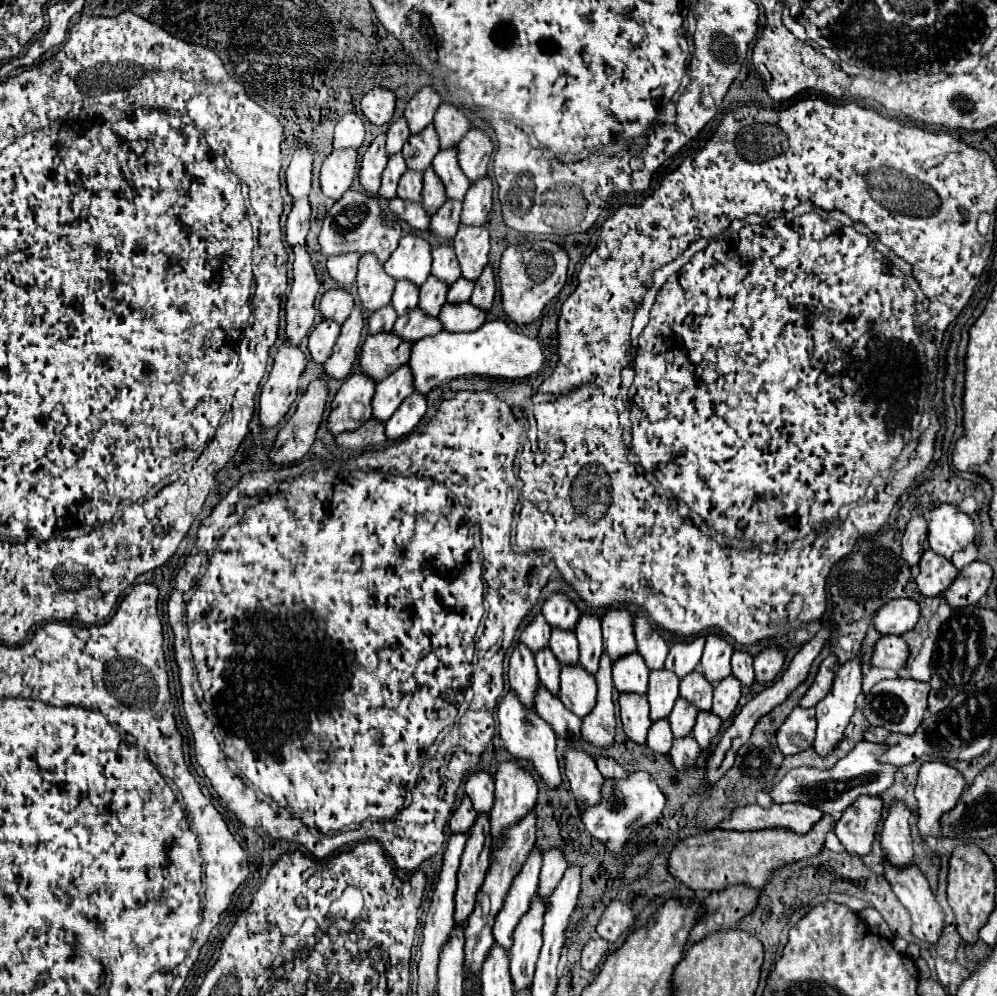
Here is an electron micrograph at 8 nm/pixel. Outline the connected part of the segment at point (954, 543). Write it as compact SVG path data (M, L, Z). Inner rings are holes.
M942 503L930 511L928 543L938 555L950 559L976 539L976 525L972 517L962 513L956 505Z

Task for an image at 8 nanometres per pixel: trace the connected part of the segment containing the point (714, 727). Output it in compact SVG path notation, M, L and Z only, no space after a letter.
M708 711L708 713L698 713L696 725L694 725L692 733L694 733L694 737L696 737L696 741L700 743L702 749L710 747L712 739L718 735L720 725L722 725L720 717L716 717L712 711Z

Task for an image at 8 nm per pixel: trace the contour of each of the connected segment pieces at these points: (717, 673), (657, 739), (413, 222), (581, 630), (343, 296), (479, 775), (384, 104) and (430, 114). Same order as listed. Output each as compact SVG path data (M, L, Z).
M708 633L706 635L706 647L704 647L704 655L700 659L700 673L706 675L706 679L710 683L718 683L720 679L728 677L732 673L730 669L730 657L732 657L732 645L720 637L718 633Z
M668 719L664 721L652 721L652 729L648 729L648 747L660 755L668 755L672 747L672 729L668 725Z
M394 197L394 199L390 201L390 211L392 211L398 219L406 221L414 231L426 231L428 225L430 225L428 211L426 211L420 203L412 205L412 201L400 201L398 197Z
M582 613L574 631L580 643L580 665L588 673L596 675L598 661L604 651L602 633L600 633L600 617L594 613Z
M330 289L320 299L320 311L324 317L344 323L354 307L354 295L348 289Z
M474 771L466 777L466 785L464 785L464 791L470 795L472 799L472 805L478 813L488 813L492 809L492 803L494 803L494 777L488 773L488 771Z
M378 85L362 97L362 111L364 111L364 115L370 123L380 127L380 125L386 125L392 119L394 103L396 103L394 91Z
M426 85L418 93L414 93L414 97L408 101L406 111L404 111L404 117L408 121L410 133L418 133L426 125L432 123L440 101L442 99L440 99L436 87L432 87L432 85Z

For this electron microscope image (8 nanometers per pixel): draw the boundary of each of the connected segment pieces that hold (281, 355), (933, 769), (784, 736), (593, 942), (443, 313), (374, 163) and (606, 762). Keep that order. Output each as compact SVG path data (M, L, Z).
M288 339L280 343L268 381L260 393L260 425L270 429L280 423L298 395L298 379L306 369L306 355Z
M940 761L922 765L916 783L918 829L922 837L938 837L940 817L958 803L964 787L966 781L954 767Z
M796 707L776 731L776 743L784 755L792 755L812 747L814 735L816 735L814 711Z
M600 937L590 939L582 949L582 969L594 971L596 965L604 959L606 951L608 951L608 941L604 941Z
M464 301L464 305L448 305L444 303L444 309L440 309L440 321L446 331L474 331L486 321L488 311L476 309L470 301Z
M380 133L370 147L366 149L362 157L362 167L360 167L360 183L364 193L376 195L380 189L380 175L388 163L388 153L386 153L386 133Z
M598 755L596 763L598 763L598 769L604 777L624 777L626 775L626 769L622 769L622 765L618 765L614 757Z

